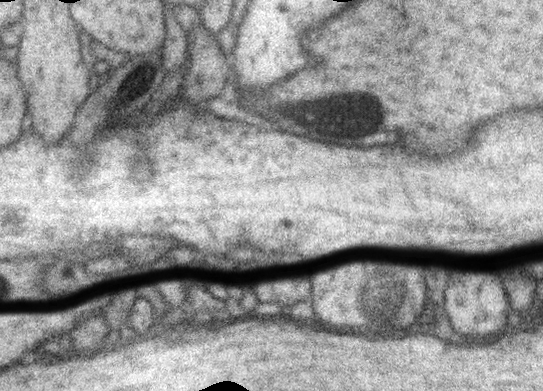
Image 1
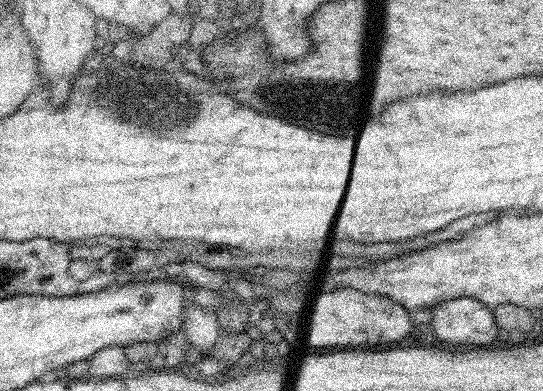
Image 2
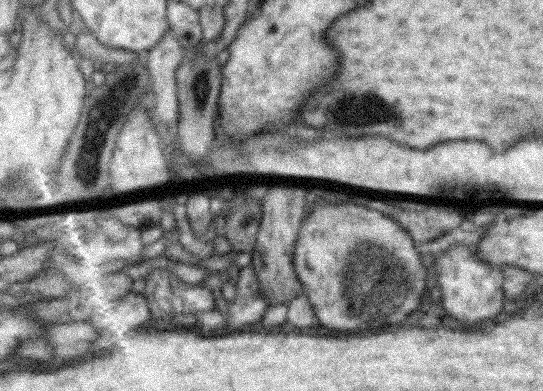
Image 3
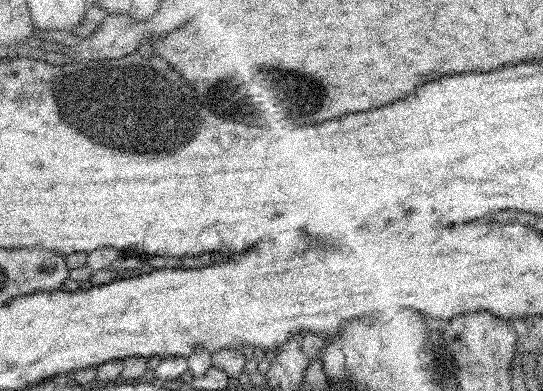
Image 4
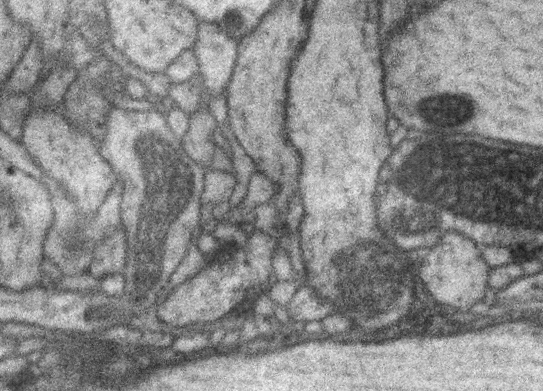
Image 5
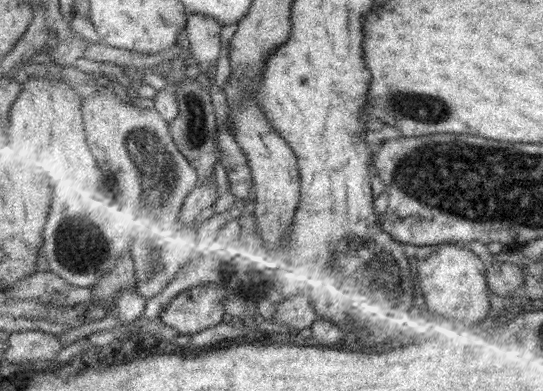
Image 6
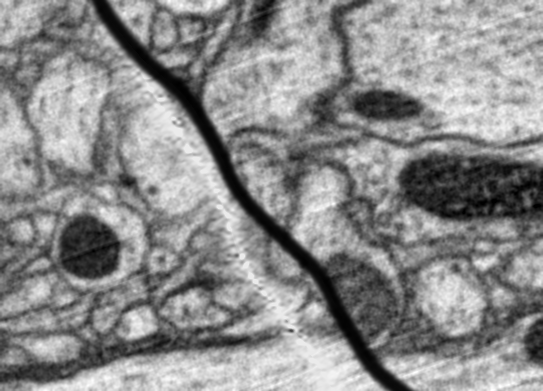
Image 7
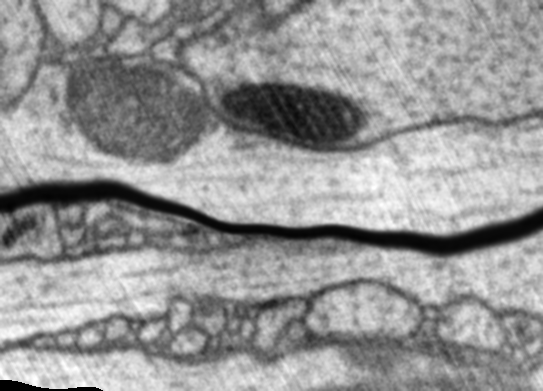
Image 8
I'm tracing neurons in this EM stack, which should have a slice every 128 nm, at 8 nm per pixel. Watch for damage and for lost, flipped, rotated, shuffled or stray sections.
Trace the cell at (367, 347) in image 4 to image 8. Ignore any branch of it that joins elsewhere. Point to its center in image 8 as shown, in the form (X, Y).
(360, 313)

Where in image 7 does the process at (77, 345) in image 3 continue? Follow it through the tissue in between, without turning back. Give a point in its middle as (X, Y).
(46, 348)

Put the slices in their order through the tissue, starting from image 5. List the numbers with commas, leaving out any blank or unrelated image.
5, 6, 7, 3, 1, 2, 8, 4

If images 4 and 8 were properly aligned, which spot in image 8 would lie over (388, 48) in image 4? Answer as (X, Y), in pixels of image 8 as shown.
(402, 80)

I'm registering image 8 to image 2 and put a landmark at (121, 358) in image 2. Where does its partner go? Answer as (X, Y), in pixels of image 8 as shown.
(99, 327)

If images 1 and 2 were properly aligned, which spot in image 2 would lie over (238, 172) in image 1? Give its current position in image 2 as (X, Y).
(248, 159)

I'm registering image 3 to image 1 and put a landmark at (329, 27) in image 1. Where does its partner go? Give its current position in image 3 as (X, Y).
(325, 21)

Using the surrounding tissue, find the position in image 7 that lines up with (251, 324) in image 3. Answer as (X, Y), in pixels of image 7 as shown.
(274, 338)

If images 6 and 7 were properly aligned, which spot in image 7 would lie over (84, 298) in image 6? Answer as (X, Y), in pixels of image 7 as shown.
(90, 296)

